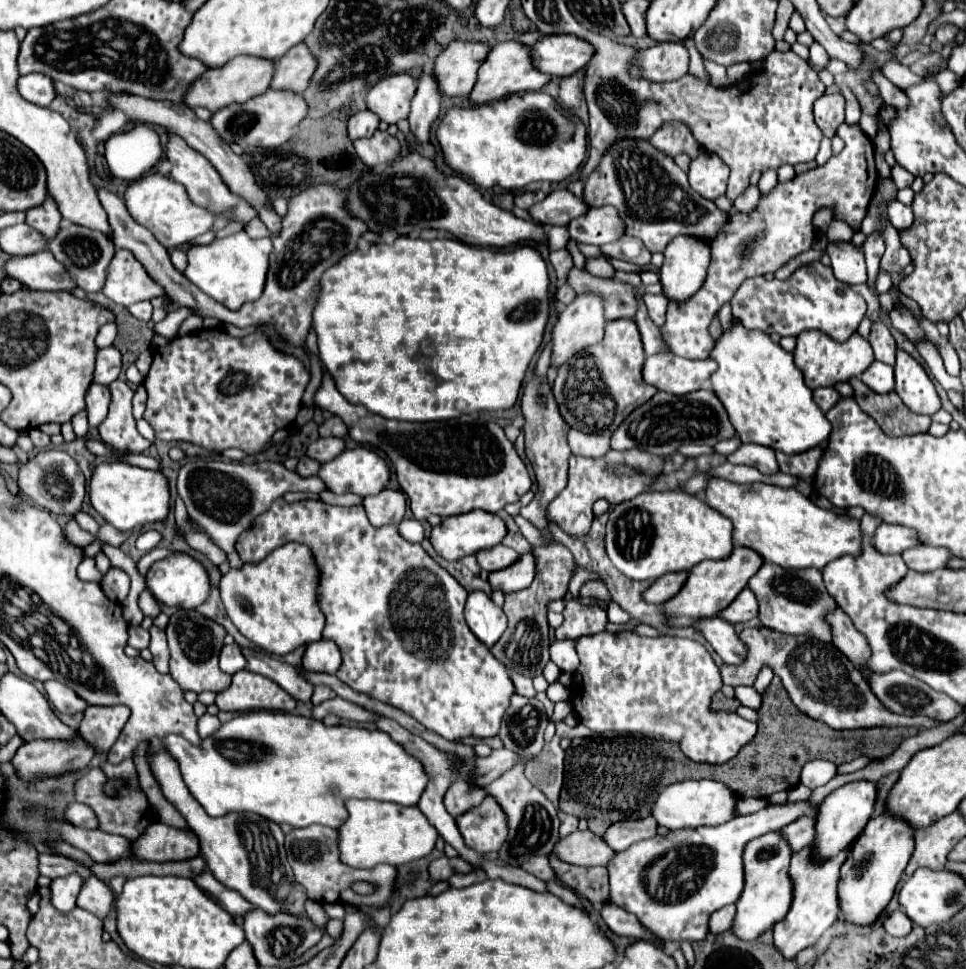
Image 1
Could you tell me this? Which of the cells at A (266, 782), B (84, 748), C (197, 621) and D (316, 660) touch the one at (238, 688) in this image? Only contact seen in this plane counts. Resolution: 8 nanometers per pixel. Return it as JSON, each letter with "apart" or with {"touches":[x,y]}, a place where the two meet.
{"A":{"touches":[267,710]},"B":"apart","C":{"touches":[227,687]},"D":"apart"}

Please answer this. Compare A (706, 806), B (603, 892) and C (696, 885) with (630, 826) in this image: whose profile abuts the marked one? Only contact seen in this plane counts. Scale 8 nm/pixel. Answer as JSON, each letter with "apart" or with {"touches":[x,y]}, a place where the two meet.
{"A":{"touches":[654,820]},"B":"apart","C":{"touches":[635,842]}}

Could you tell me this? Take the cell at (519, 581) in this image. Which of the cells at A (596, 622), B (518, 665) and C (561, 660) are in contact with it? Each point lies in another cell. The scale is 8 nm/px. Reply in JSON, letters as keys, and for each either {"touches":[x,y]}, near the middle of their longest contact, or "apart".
{"A":"apart","B":{"touches":[533,577]},"C":"apart"}

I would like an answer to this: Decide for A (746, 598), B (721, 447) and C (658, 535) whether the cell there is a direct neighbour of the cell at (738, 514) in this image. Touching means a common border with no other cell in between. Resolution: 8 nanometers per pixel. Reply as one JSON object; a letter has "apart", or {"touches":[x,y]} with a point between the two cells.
{"A":"apart","B":"apart","C":{"touches":[721,514]}}

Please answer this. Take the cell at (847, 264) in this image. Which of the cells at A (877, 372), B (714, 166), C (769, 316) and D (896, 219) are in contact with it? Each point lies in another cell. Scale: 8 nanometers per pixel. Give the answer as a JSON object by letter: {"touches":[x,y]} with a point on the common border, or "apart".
{"A":"apart","B":"apart","C":{"touches":[838,278]},"D":"apart"}

